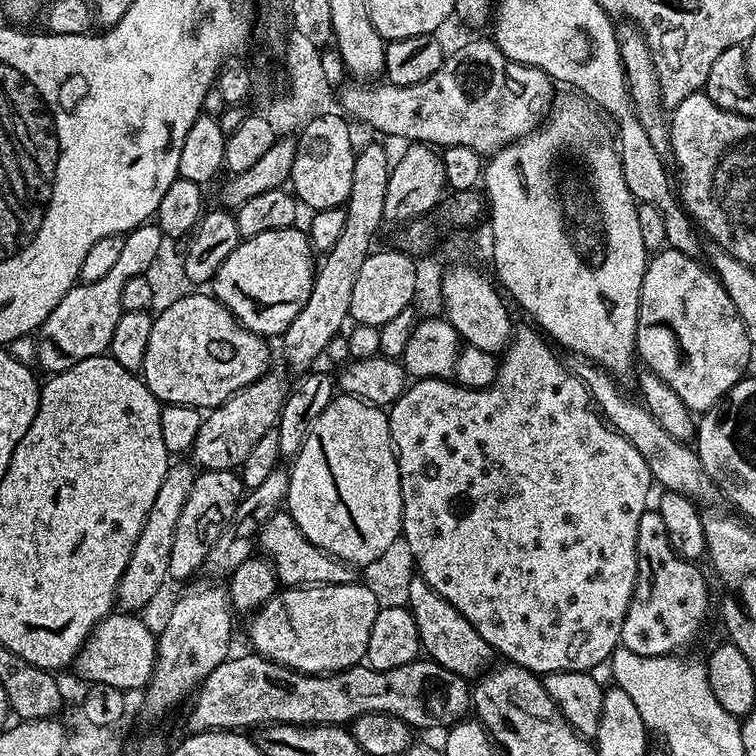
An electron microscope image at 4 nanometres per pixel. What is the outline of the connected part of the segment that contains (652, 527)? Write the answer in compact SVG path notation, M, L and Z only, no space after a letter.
M649 510L642 514L642 522L638 522L638 542L636 543L636 584L632 587L632 601L626 610L626 618L622 622L622 634L620 644L629 648L634 656L670 656L680 654L687 644L692 644L696 640L696 635L700 632L700 627L704 624L704 619L708 616L708 584L704 581L704 576L695 568L691 559L685 558L679 552L672 549L670 538L666 534L666 522L662 522L662 514L659 510Z

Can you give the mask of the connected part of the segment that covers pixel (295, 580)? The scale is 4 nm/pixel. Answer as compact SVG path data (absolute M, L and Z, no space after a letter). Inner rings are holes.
M287 510L275 512L264 523L258 537L258 548L267 559L272 561L276 579L284 588L302 588L313 584L346 586L357 583L357 569L353 565L344 563L343 560L337 560L329 552L322 551L308 541L302 530L298 530L298 522L294 522L294 518Z

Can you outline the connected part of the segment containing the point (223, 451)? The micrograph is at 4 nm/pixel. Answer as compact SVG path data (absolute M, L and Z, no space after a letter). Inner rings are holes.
M269 367L253 384L238 390L229 400L211 409L201 419L198 438L190 449L191 463L197 469L227 472L239 469L246 462L250 450L254 450L258 438L275 429L276 422L280 419L280 407L290 391L289 373L281 368Z

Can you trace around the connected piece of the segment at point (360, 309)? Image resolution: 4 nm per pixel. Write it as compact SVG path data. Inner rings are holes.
M407 251L369 252L358 278L354 278L354 294L350 294L349 317L357 324L369 324L375 328L390 322L402 310L413 307L412 299L416 296L416 264ZM412 259L412 260L411 260Z

